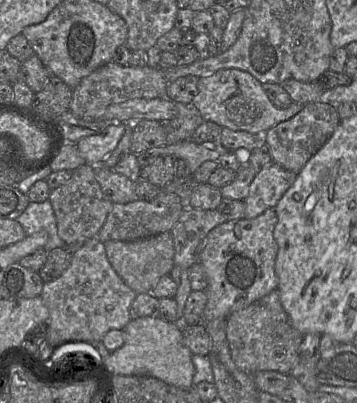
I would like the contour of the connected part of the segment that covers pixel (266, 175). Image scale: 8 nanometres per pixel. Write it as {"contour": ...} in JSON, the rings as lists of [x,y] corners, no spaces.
{"contour":[[[276,163],[257,172],[249,186],[245,203],[245,218],[252,219],[268,208],[275,208],[284,193],[293,185],[298,173],[288,171]]]}

